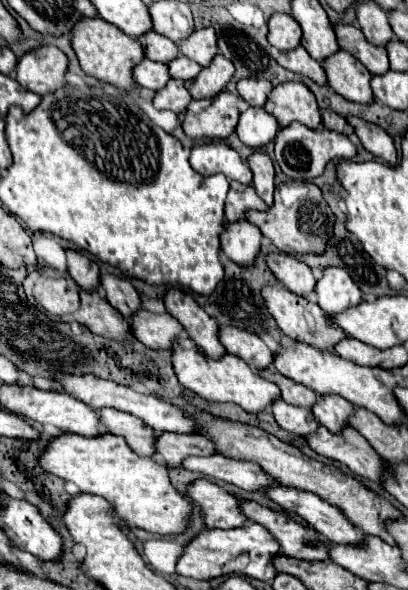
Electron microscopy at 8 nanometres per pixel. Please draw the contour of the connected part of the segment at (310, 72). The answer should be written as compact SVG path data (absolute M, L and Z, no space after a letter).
M298 46L298 48L290 50L290 52L278 52L278 54L276 54L276 62L278 62L282 68L286 68L286 70L298 72L298 74L302 74L302 76L314 80L314 82L320 84L320 86L326 84L326 76L324 76L322 64L316 62L316 60L312 60L310 54L308 54L302 46Z

